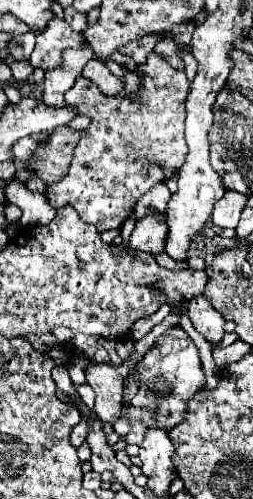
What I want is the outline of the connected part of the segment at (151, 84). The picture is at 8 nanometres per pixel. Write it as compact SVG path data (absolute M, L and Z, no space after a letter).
M151 51L145 63L135 65L135 71L127 69L123 85L125 87L121 93L109 97L101 93L95 83L91 83L85 77L79 77L75 85L65 93L65 105L73 107L77 115L89 117L91 125L85 129L83 137L75 145L69 173L63 179L45 185L45 197L53 209L59 209L63 205L73 205L79 217L85 223L95 225L99 233L121 227L123 221L129 217L137 199L145 195L153 185L173 179L187 157L187 145L183 133L185 133L185 99L187 99L189 81L185 73L175 71L165 61L163 55Z

